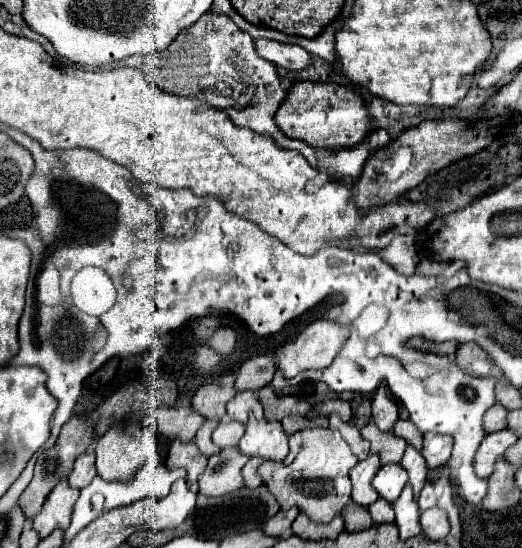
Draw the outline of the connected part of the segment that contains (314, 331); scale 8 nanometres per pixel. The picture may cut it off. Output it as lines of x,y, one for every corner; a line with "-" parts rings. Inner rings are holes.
315,320
315,322
311,322
307,328
303,328
303,330
297,334
295,340
291,338
291,340
287,340
283,346
275,348
273,360
275,360
275,364
277,364
277,370
279,370
285,378
293,378
293,376
297,376
297,374
303,372
303,370
327,368
327,366
333,362
335,354
339,352
341,344
347,340
347,336
349,336
349,330
347,330
347,328
341,328
341,326
335,324
333,320

